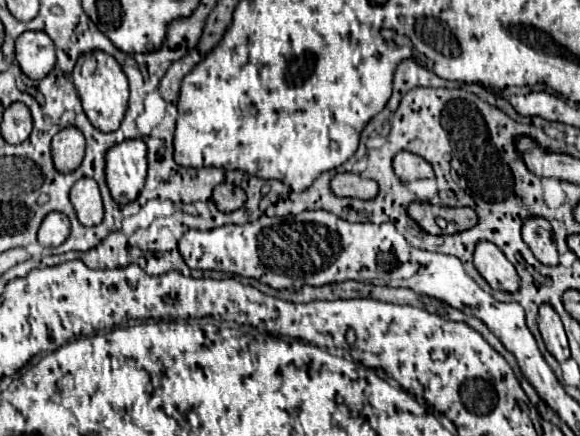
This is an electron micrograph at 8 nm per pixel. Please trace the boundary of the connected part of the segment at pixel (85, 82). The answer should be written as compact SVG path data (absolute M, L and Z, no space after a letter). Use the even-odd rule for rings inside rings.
M105 52L87 53L78 58L76 65L72 72L72 79L83 102L83 110L87 114L87 118L91 120L91 124L101 130L101 132L115 132L125 116L127 110L127 100L129 100L129 84L127 84L127 76L123 74L119 62L115 62L115 58L111 58ZM93 55L96 60L97 70L89 77L84 77L81 73L82 64L85 58Z

